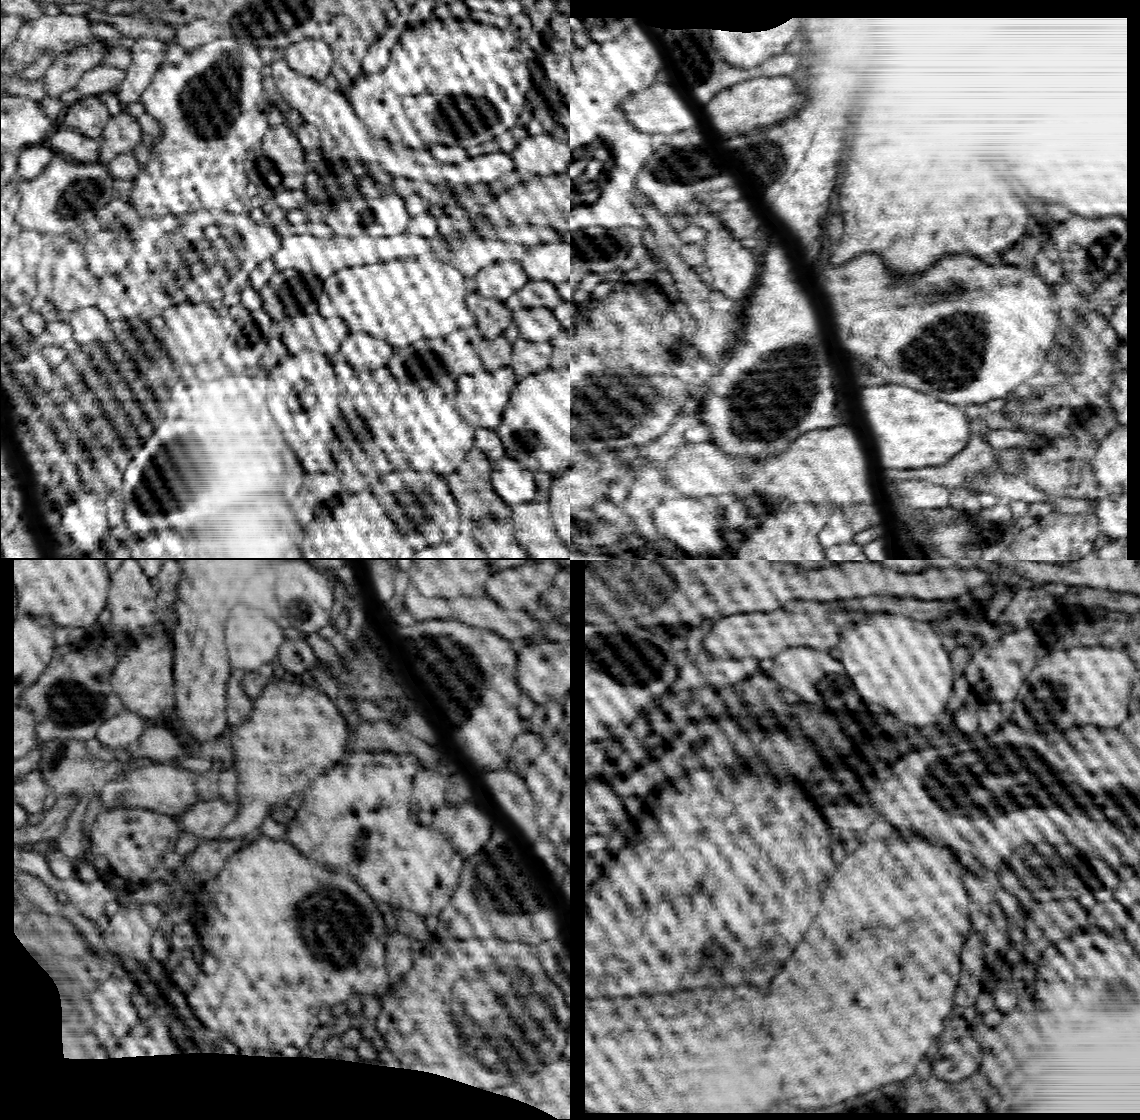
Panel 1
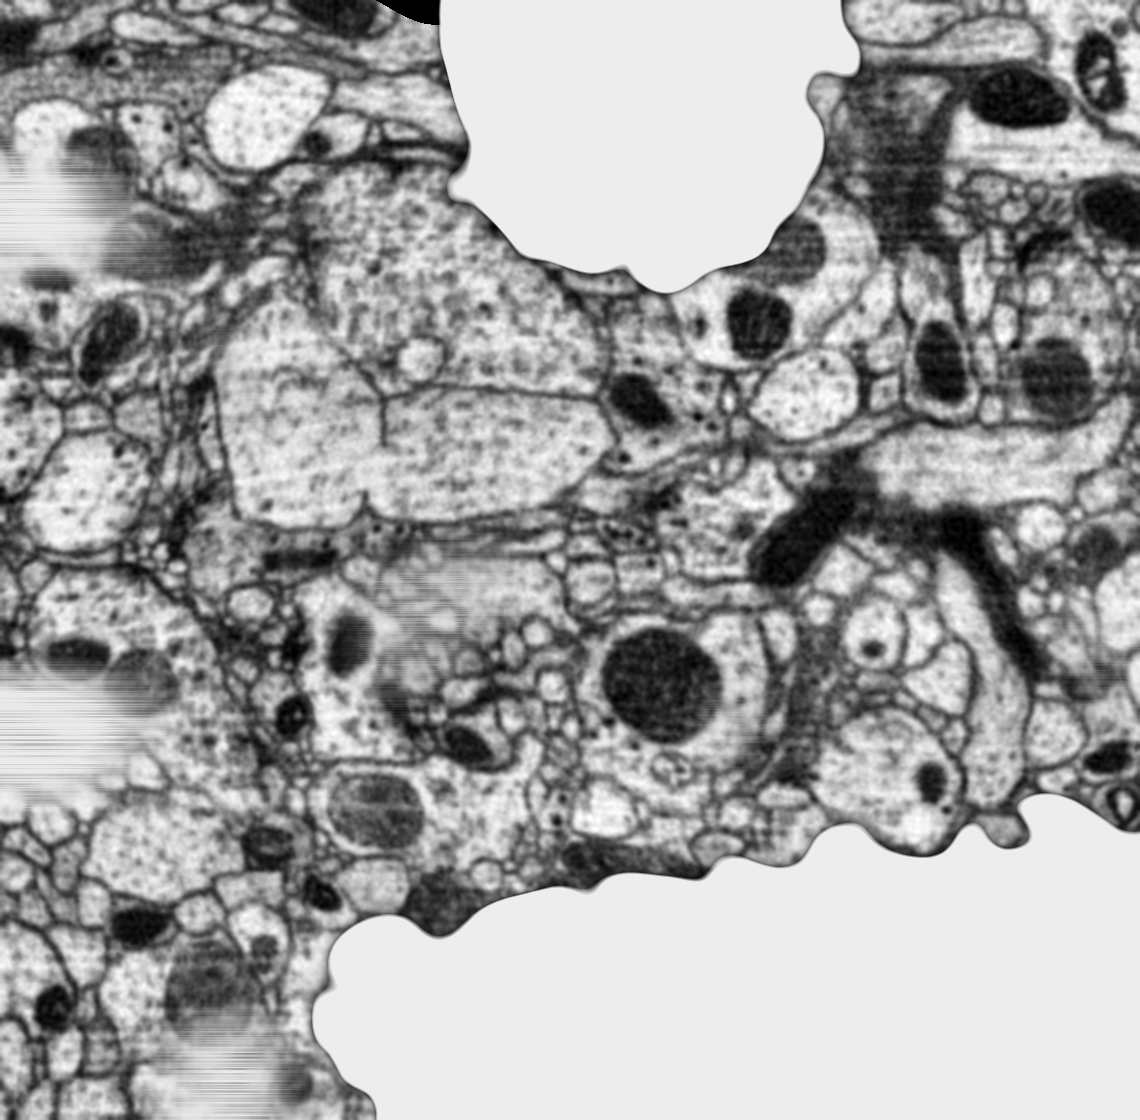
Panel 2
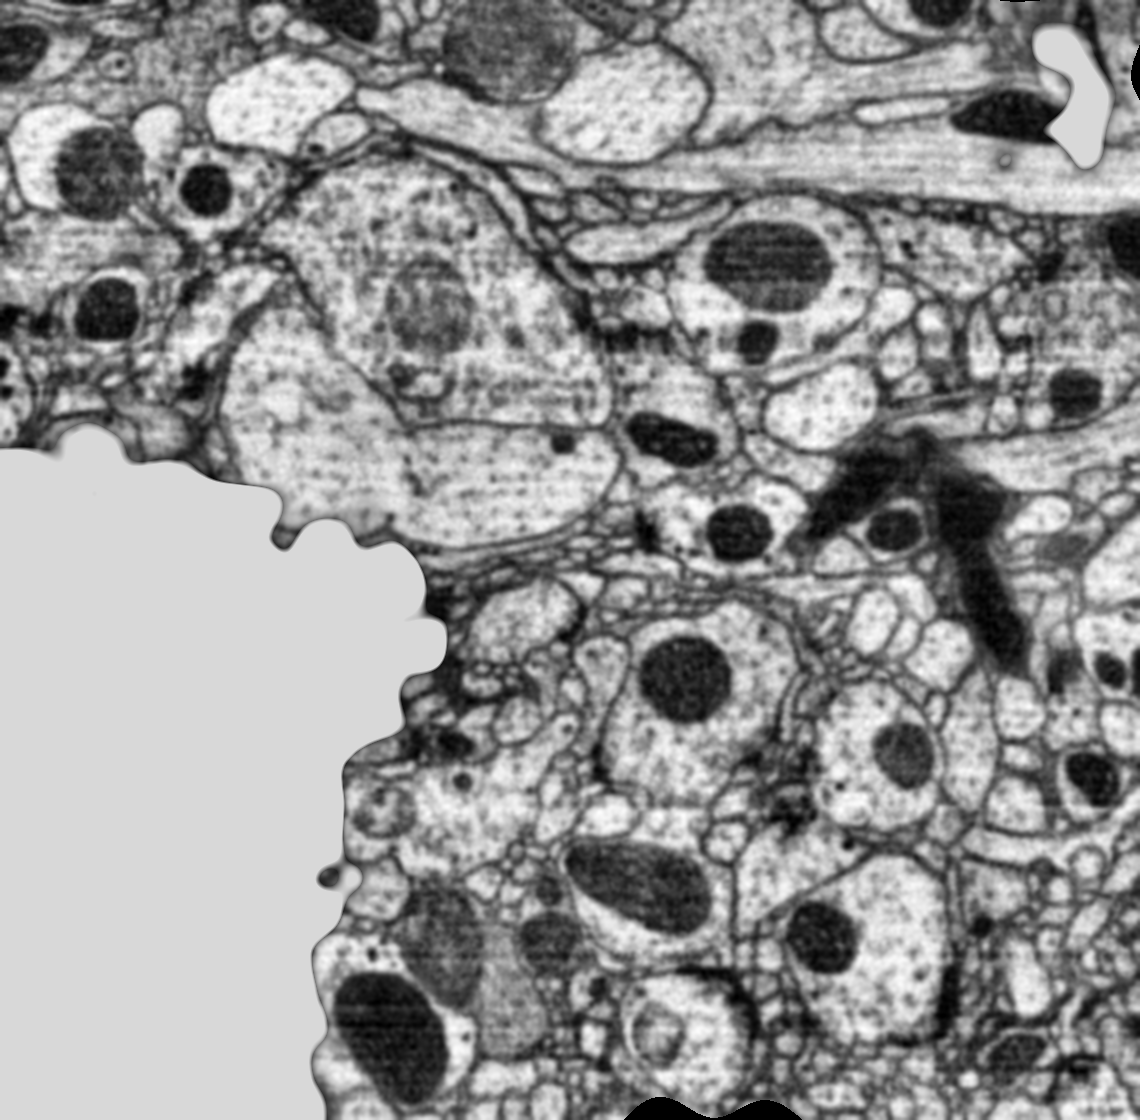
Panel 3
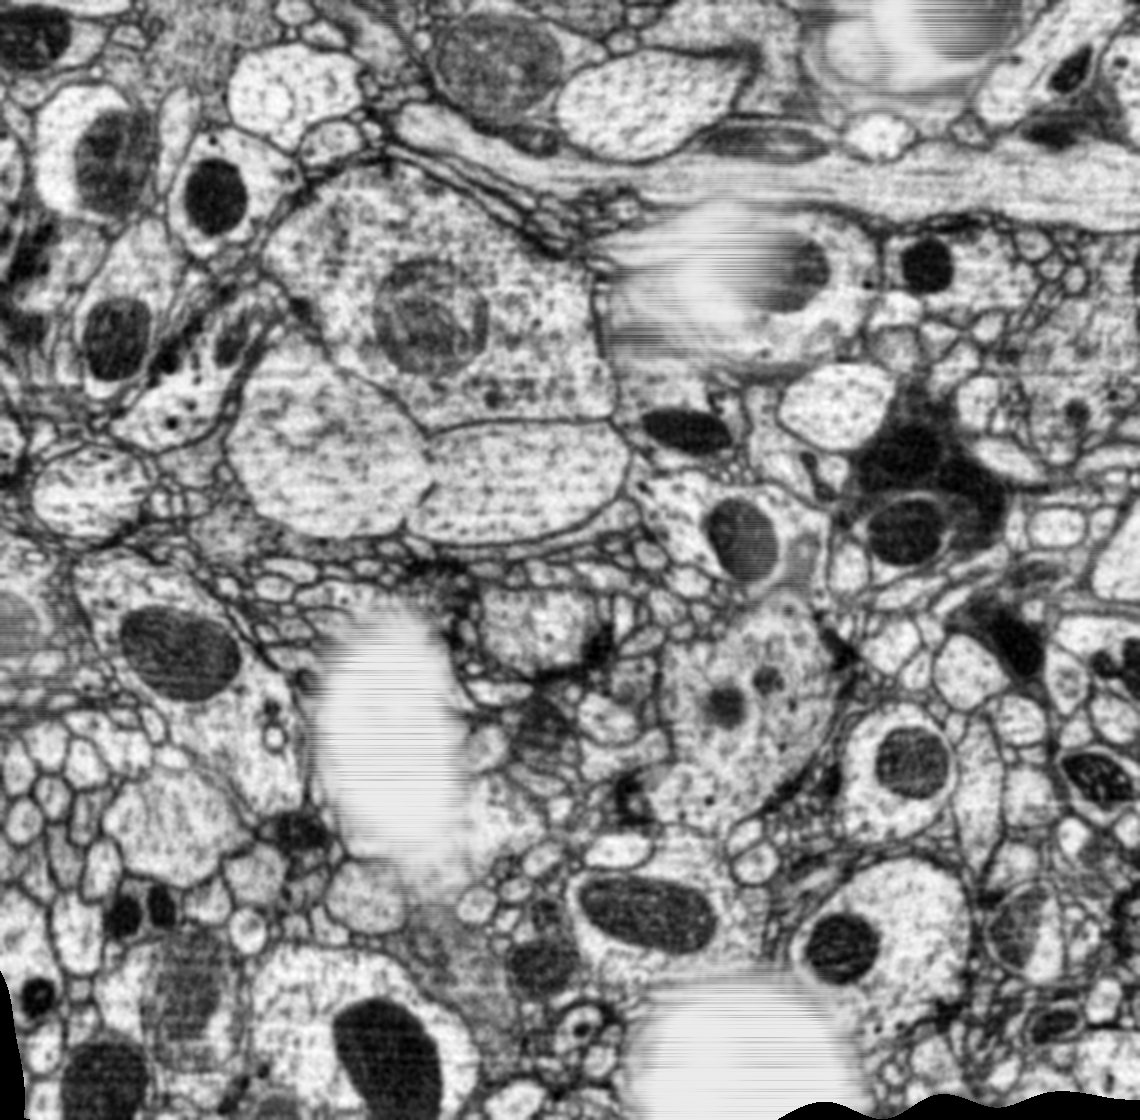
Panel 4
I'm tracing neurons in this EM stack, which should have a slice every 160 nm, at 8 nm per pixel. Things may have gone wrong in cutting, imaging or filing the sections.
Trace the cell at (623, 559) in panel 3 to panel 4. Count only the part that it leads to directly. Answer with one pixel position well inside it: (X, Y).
(689, 582)

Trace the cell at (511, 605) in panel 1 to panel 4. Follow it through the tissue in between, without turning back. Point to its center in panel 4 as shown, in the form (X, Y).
(664, 608)

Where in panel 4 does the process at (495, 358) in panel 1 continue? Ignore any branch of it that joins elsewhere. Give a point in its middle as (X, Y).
(67, 867)

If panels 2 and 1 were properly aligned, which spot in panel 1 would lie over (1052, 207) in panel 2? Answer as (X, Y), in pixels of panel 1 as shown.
(645, 258)

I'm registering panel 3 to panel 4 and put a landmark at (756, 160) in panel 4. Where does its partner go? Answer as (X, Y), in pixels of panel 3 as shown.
(748, 150)

